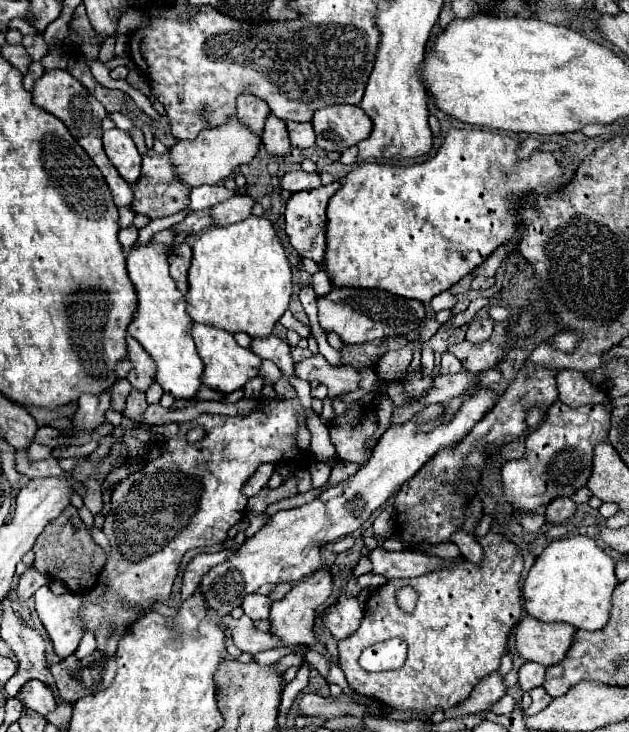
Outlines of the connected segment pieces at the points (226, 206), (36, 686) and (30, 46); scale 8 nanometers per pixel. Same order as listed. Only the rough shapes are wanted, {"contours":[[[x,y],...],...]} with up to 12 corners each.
{"contours":[[[237,194],[211,206],[215,226],[235,224],[251,214],[251,196]],[[29,680],[19,698],[25,708],[51,714],[57,708],[53,692],[39,680]],[[41,34],[23,36],[23,46],[33,60],[47,54]]]}

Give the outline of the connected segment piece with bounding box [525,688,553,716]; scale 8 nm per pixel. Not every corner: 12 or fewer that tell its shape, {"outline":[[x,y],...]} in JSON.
{"outline":[[543,688],[531,690],[525,714],[537,714],[553,700]]}

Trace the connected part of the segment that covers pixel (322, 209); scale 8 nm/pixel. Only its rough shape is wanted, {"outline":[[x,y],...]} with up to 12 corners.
{"outline":[[339,182],[295,192],[287,236],[301,258],[323,264],[327,202]]}

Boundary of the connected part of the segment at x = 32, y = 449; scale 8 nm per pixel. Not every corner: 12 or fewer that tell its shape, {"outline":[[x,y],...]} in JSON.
{"outline":[[37,444],[27,448],[31,460],[49,458],[53,448]]}

